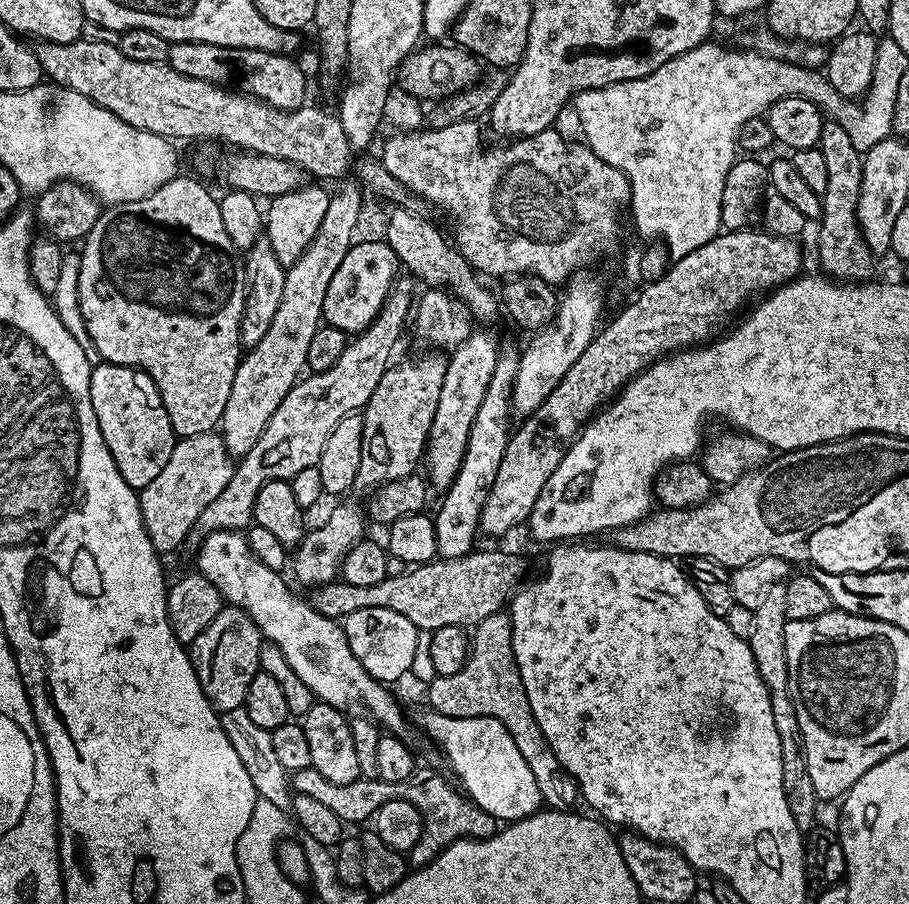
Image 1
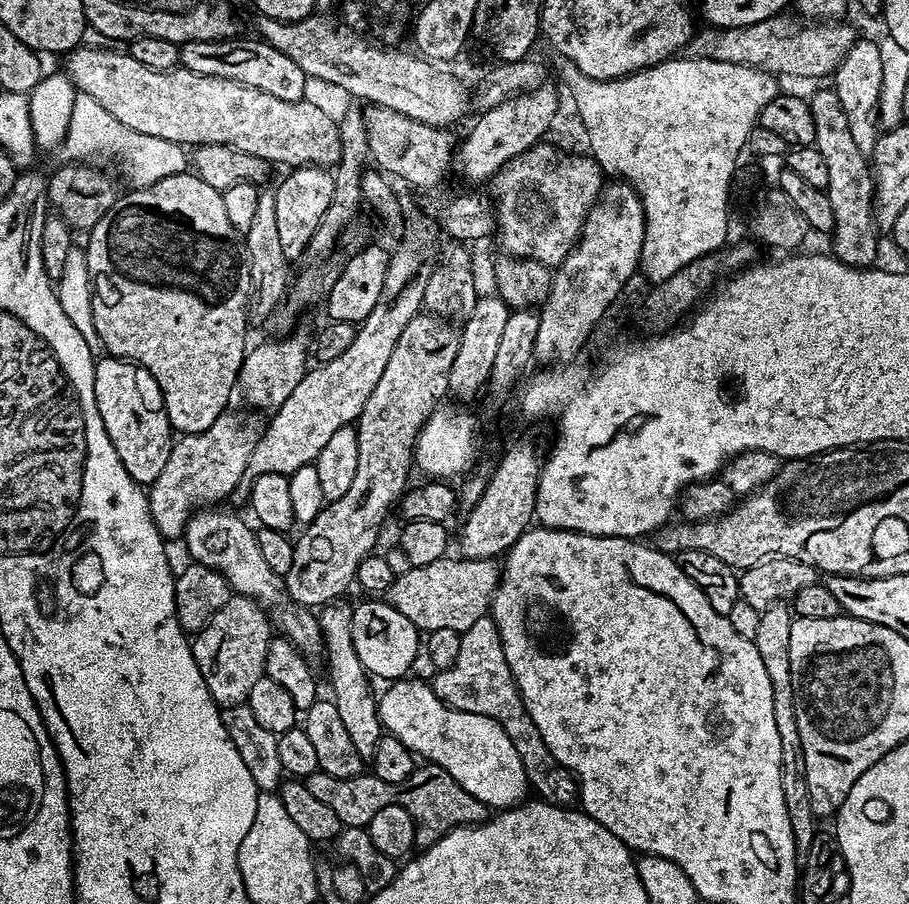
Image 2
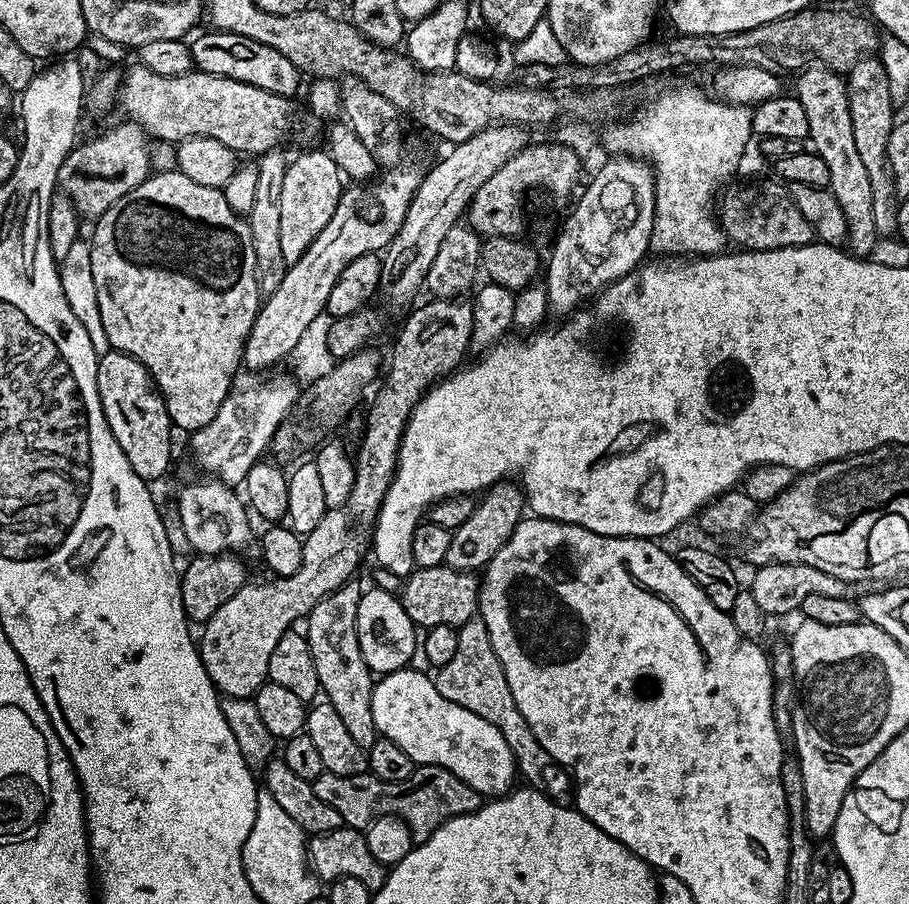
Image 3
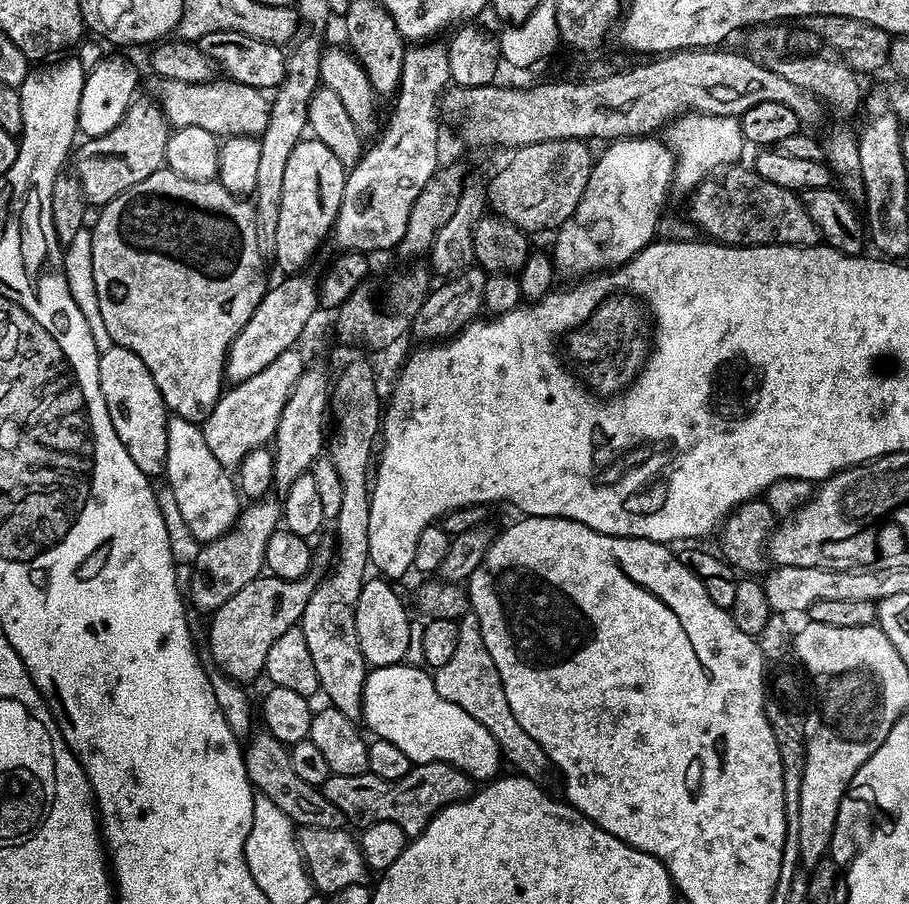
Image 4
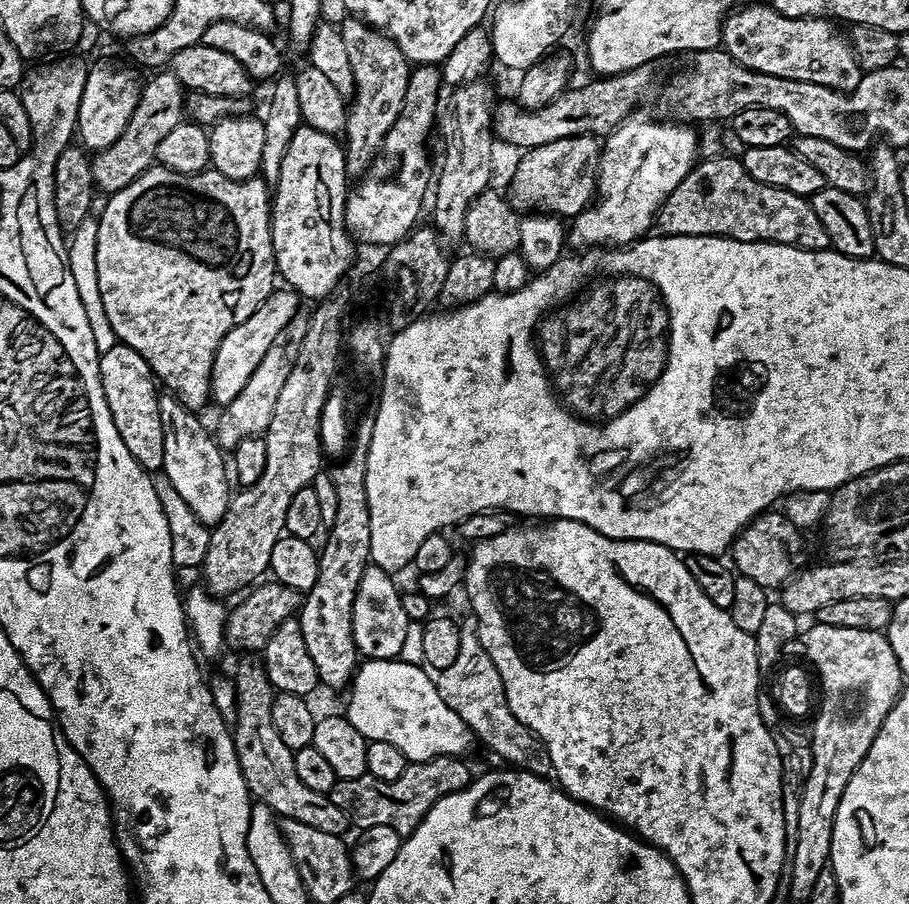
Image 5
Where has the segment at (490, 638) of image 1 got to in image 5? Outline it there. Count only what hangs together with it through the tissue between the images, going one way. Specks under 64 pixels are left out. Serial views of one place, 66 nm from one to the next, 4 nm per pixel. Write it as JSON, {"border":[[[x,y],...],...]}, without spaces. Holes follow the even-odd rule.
{"border":[[[468,618],[460,624],[461,641],[458,655],[446,669],[442,669],[435,677],[435,684],[442,700],[462,718],[477,741],[480,740],[496,756],[501,756],[505,765],[520,769],[521,772],[538,774],[545,778],[553,775],[550,754],[546,746],[529,728],[510,710],[506,702],[506,690],[502,686],[502,674],[498,674],[498,666],[490,662],[490,654],[482,646],[476,633],[475,619]]]}

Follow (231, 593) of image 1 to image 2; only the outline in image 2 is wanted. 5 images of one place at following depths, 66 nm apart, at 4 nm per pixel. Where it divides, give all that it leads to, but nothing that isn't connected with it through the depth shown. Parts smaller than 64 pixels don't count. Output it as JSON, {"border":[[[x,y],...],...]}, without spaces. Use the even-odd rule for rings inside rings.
{"border":[[[205,506],[193,512],[188,519],[182,544],[188,547],[188,552],[192,555],[189,557],[197,564],[210,566],[221,572],[228,579],[235,595],[248,596],[270,610],[275,627],[290,642],[294,642],[294,646],[298,646],[303,656],[323,657],[324,639],[320,633],[319,619],[303,604],[295,604],[290,599],[284,587],[284,577],[274,574],[274,570],[270,570],[265,562],[253,525],[248,525],[242,517],[235,516],[232,512],[223,512],[222,509],[220,506]]]}

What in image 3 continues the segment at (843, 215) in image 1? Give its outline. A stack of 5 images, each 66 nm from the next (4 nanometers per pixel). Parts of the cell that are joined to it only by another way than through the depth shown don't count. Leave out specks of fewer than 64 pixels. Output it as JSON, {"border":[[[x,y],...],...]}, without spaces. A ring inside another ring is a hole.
{"border":[[[825,66],[805,67],[796,77],[794,94],[802,102],[802,110],[806,110],[811,151],[830,166],[827,189],[838,198],[838,206],[842,206],[842,214],[846,216],[847,251],[857,258],[871,257],[878,237],[874,230],[870,177],[854,143],[854,122],[850,122],[850,98],[845,77]]]}

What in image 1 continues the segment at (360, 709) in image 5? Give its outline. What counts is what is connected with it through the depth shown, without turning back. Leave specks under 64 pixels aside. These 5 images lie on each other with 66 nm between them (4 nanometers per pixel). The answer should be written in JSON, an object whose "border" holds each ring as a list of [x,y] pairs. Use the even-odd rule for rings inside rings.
{"border":[[[371,608],[370,610],[354,610],[354,614],[343,617],[342,627],[350,650],[354,650],[354,658],[362,662],[362,666],[375,680],[389,682],[400,680],[412,671],[414,650],[418,646],[421,633],[403,614],[394,610]],[[428,708],[419,716],[418,722],[444,752],[452,767],[451,775],[468,799],[482,806],[482,810],[486,810],[486,814],[490,814],[497,822],[521,820],[541,811],[544,795],[538,790],[534,770],[530,770],[510,730],[506,730],[498,718],[450,718]]]}

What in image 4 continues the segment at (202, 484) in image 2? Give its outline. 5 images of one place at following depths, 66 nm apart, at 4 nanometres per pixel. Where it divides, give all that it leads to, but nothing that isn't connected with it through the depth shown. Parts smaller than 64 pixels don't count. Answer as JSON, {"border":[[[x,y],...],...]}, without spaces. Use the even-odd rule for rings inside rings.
{"border":[[[290,347],[278,354],[266,370],[258,370],[258,374],[254,374],[254,378],[246,378],[246,382],[232,384],[221,395],[202,427],[211,453],[224,468],[239,469],[242,458],[246,458],[250,450],[265,447],[275,437],[278,418],[282,418],[282,410],[305,367],[306,361],[301,353]]]}

